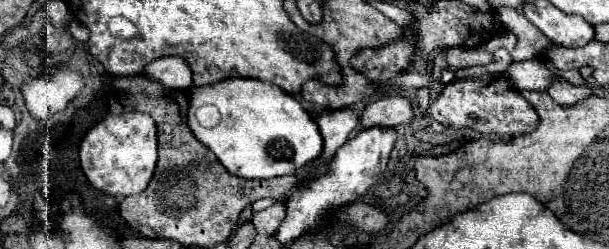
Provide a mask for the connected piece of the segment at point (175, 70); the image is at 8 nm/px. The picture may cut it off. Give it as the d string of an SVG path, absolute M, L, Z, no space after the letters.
M166 55L150 61L146 69L142 71L146 77L152 77L154 81L166 85L168 89L188 89L192 85L192 73L186 65L186 59L176 55Z

